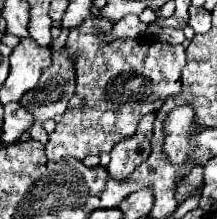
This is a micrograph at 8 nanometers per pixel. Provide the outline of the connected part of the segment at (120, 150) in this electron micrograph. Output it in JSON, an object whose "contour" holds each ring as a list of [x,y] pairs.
{"contour":[[[155,113],[143,115],[143,119],[139,121],[137,133],[121,139],[111,149],[111,163],[107,165],[107,171],[111,171],[113,179],[125,179],[125,175],[131,175],[131,171],[147,157],[153,119],[155,119]]]}

